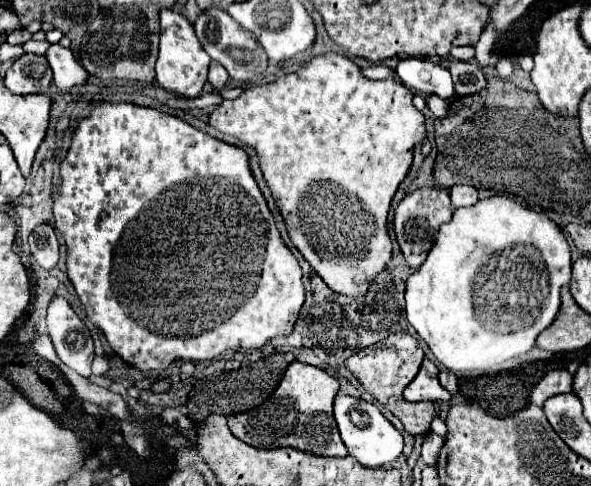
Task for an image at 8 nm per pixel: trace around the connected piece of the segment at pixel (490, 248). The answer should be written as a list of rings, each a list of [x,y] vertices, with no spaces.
[[[491,196],[485,200],[479,200],[477,204],[469,206],[469,208],[457,208],[453,212],[451,222],[441,224],[439,232],[437,232],[437,240],[433,244],[433,248],[429,250],[425,262],[421,264],[421,268],[417,268],[409,278],[407,278],[407,290],[405,290],[405,312],[407,312],[407,320],[409,324],[417,330],[417,334],[427,342],[429,350],[433,352],[433,356],[451,372],[457,375],[468,377],[477,377],[482,375],[495,375],[509,370],[508,360],[521,356],[525,352],[529,352],[535,346],[537,336],[549,328],[553,324],[553,320],[557,318],[557,312],[561,308],[561,296],[559,290],[561,286],[565,286],[571,280],[571,248],[569,242],[563,234],[563,230],[551,222],[543,212],[531,210],[521,206],[519,202],[507,198],[507,196]]]

